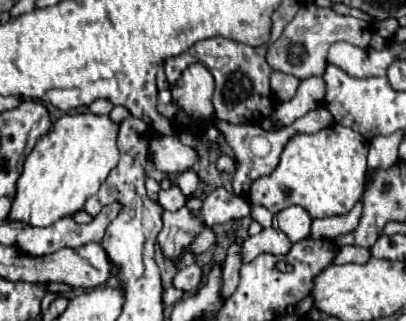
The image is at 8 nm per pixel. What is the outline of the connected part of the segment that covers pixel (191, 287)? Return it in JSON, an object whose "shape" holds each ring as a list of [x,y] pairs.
{"shape":[[[193,263],[193,265],[183,267],[183,269],[177,271],[177,275],[173,279],[173,285],[187,293],[187,291],[195,291],[199,287],[201,279],[203,279],[203,271],[201,271],[201,267],[197,263]]]}

